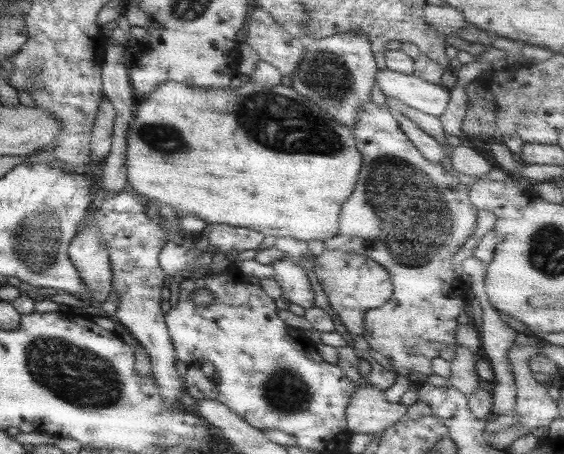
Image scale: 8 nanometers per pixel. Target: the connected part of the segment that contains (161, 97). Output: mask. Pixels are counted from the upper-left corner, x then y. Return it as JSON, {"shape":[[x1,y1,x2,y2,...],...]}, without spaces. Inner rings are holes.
{"shape":[[176,81,163,82,150,95,138,99,134,108,134,115,129,122,127,132,127,179,126,191,136,193,146,203,168,204,175,212,190,212,206,220,207,224,227,224,236,228,249,228,260,232,265,237,274,238,287,236,302,242,312,240,330,240,337,235,339,229,339,216,342,205,352,194,357,183,362,166,362,155,357,149,355,136,352,130,343,124,328,118,330,124,326,124,323,110,310,102,308,97,295,92,294,88,284,85,266,88,253,82,247,82,236,88,194,88]]}

